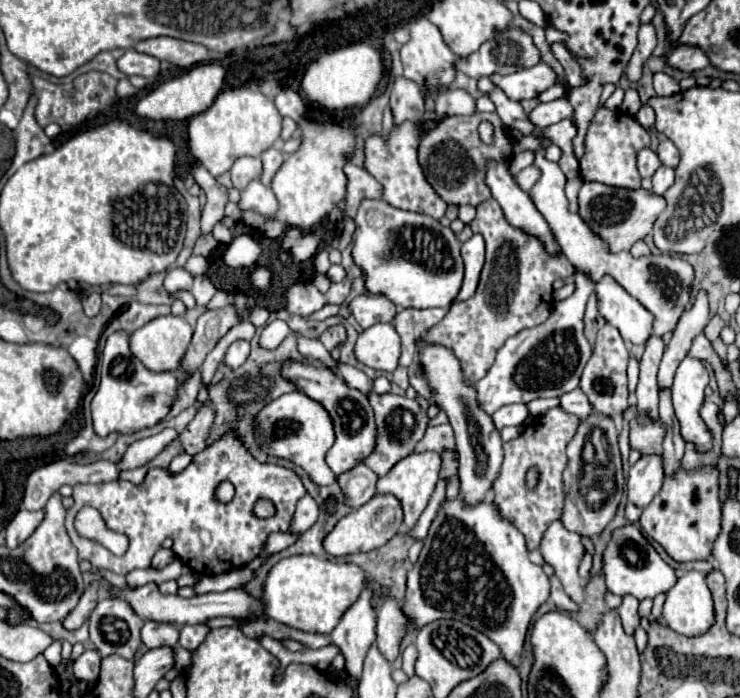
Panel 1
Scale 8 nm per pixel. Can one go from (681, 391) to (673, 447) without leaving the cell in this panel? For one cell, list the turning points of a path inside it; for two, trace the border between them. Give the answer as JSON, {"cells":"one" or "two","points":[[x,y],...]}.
{"cells":"two","points":[[670,390],[673,411],[678,419],[680,434],[685,443]]}

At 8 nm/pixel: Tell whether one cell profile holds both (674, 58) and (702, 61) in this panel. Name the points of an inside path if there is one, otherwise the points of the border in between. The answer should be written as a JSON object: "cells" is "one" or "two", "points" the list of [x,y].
{"cells":"one","points":[[687,64]]}

